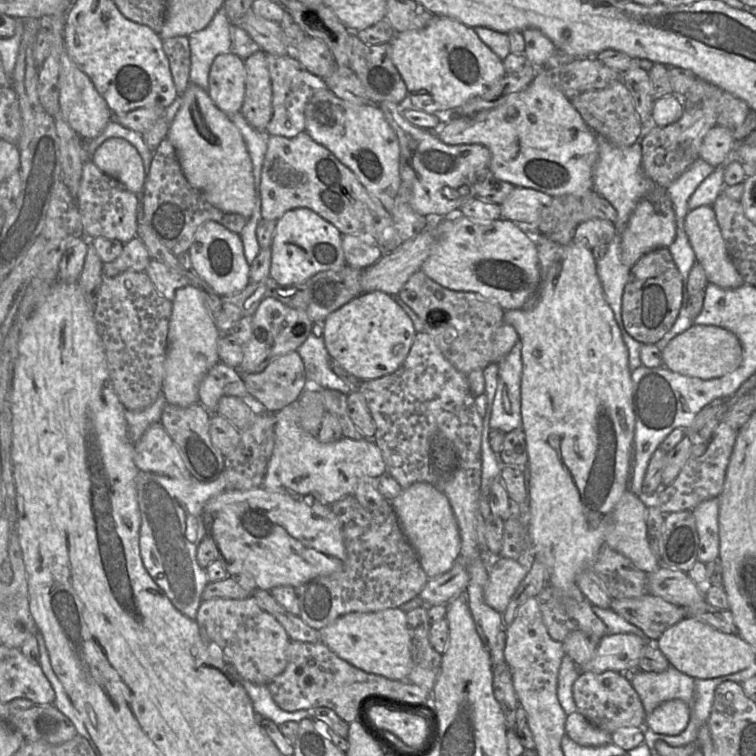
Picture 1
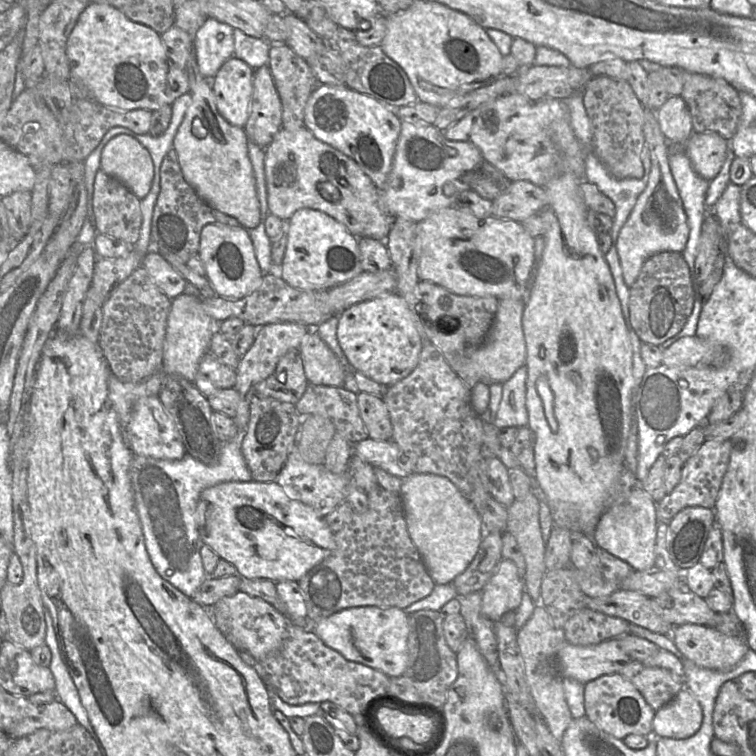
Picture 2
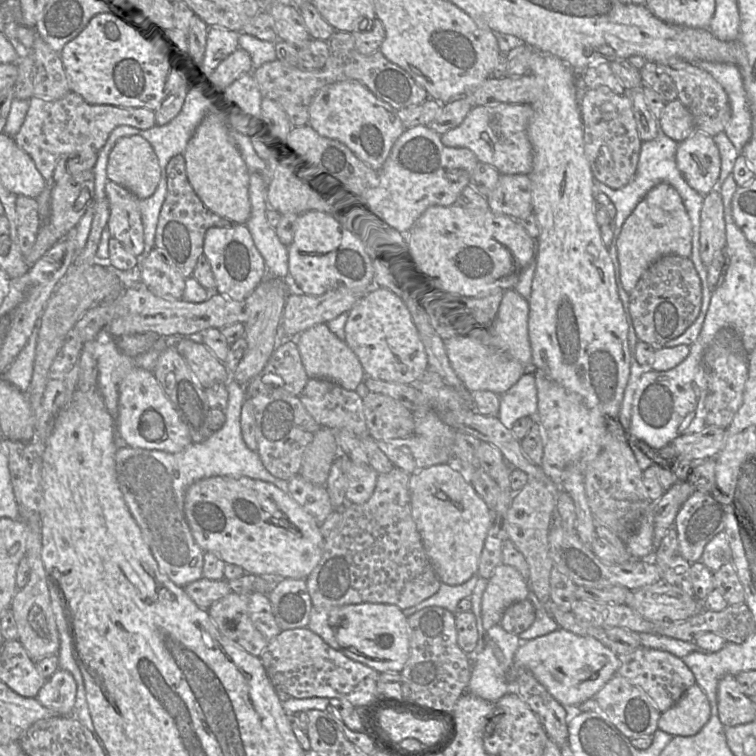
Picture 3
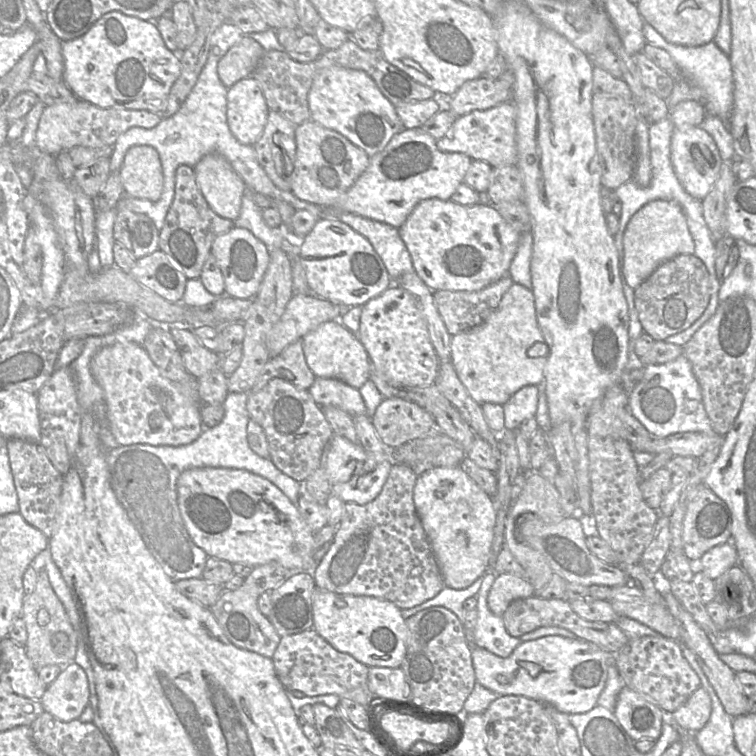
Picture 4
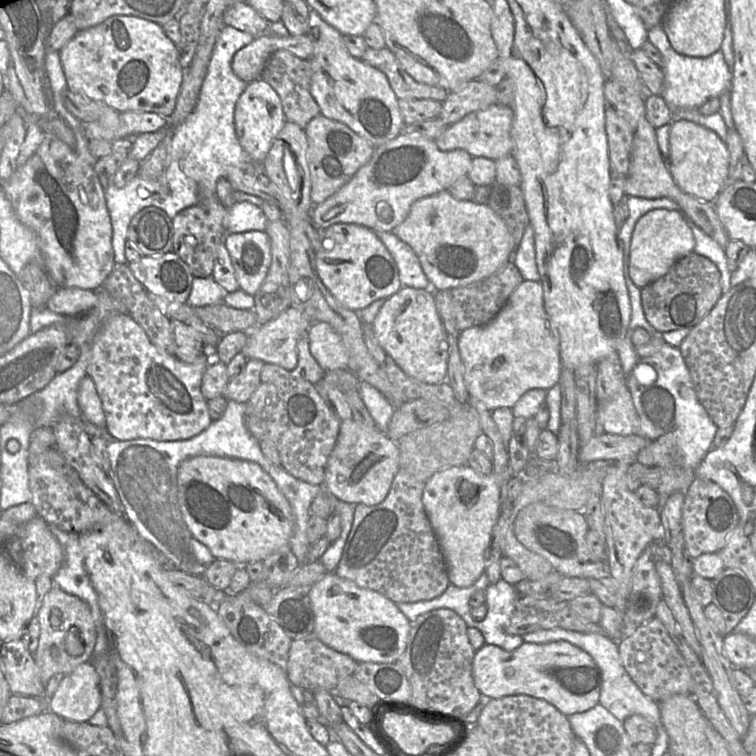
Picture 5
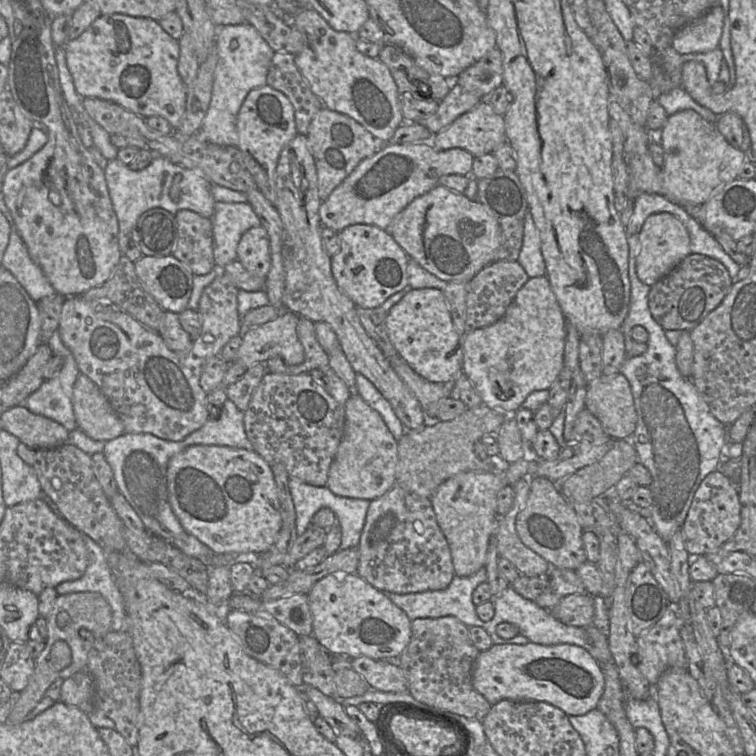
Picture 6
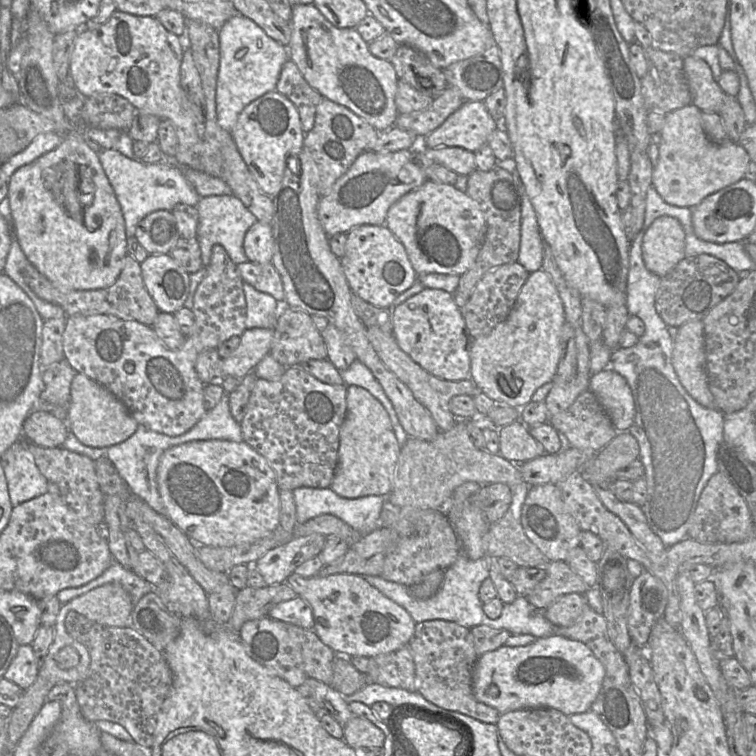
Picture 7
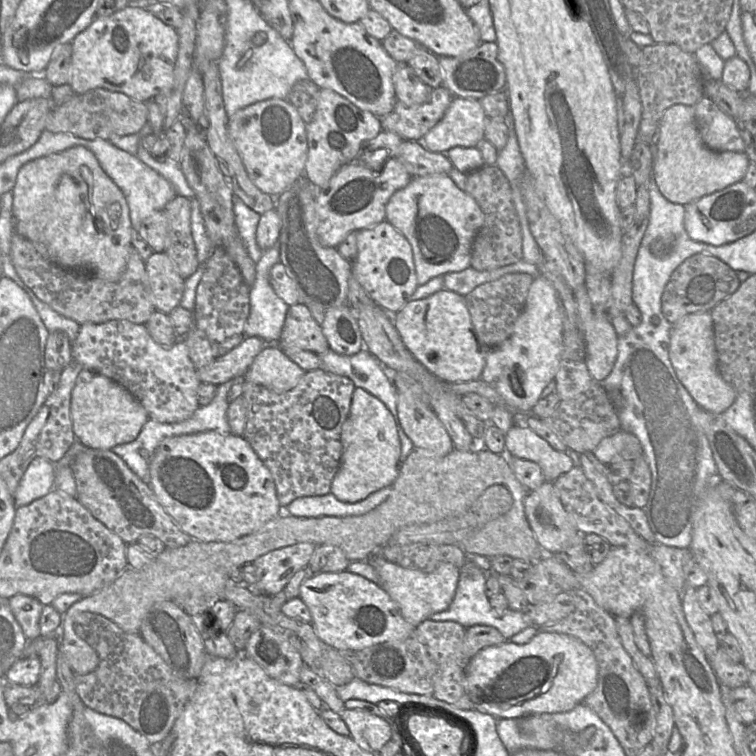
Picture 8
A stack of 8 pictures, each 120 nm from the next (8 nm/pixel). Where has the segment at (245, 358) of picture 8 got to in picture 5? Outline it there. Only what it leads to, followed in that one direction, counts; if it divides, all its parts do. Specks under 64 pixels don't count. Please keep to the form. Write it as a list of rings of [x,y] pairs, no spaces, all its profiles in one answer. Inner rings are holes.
[[[289,306],[286,310],[276,316],[274,319],[268,321],[263,325],[258,325],[253,328],[251,331],[243,331],[248,332],[247,342],[245,346],[242,348],[241,353],[247,359],[258,359],[263,361],[264,363],[272,363],[276,364],[286,370],[292,370],[297,365],[297,350],[296,344],[301,335],[307,333],[308,328],[311,325],[311,321],[309,318],[302,313],[299,309]]]

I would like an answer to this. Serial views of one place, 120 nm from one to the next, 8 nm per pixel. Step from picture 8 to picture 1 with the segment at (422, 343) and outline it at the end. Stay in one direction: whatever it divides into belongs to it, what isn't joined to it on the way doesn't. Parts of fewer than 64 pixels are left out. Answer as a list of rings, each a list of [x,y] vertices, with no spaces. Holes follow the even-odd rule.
[[[381,291],[361,293],[322,323],[322,337],[329,356],[361,381],[395,372],[406,359],[416,331],[413,323],[393,297]]]

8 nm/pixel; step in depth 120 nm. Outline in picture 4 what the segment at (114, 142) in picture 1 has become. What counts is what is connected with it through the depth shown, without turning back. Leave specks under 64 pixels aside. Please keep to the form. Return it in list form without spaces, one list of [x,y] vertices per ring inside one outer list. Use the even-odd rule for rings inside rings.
[[[149,145],[129,148],[118,171],[124,195],[156,202],[164,186],[163,169],[157,150]]]

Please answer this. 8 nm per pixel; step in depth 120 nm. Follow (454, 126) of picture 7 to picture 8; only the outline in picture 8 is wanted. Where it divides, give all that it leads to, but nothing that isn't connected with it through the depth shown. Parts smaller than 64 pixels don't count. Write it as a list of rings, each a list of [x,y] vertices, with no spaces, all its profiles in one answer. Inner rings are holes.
[[[454,97],[442,119],[423,137],[423,145],[444,154],[456,146],[476,147],[484,139],[487,121],[479,100]]]

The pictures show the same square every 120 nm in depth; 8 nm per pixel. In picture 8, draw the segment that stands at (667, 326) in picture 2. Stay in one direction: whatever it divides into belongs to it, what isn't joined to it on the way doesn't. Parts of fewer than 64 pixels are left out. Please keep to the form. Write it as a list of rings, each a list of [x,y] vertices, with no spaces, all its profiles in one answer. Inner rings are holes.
[[[706,253],[695,254],[684,260],[671,274],[661,297],[662,313],[671,324],[675,324],[687,314],[710,312],[719,302],[733,294],[740,284],[736,271],[722,260]]]

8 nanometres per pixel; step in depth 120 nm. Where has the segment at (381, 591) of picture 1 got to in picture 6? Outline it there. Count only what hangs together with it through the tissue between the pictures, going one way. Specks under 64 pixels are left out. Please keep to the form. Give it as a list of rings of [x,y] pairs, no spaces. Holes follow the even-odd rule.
[[[398,485],[370,501],[357,549],[359,562],[356,574],[382,592],[408,594],[443,590],[455,576],[449,545],[437,523],[430,498]]]

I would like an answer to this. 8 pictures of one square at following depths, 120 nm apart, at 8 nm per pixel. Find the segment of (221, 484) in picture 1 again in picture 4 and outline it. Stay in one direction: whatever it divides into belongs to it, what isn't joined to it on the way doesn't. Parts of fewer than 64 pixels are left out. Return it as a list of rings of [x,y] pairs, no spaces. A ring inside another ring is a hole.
[[[229,392],[223,405],[224,417],[212,428],[203,429],[193,442],[181,446],[152,446],[149,444],[131,444],[118,446],[107,451],[107,465],[112,490],[122,505],[131,523],[138,531],[145,546],[160,564],[165,574],[172,580],[200,578],[208,555],[196,546],[187,533],[177,503],[177,480],[179,475],[190,468],[228,468],[242,469],[272,482],[293,503],[297,505],[301,483],[281,472],[270,459],[255,454],[247,442],[247,424],[250,420],[247,410],[248,393]]]

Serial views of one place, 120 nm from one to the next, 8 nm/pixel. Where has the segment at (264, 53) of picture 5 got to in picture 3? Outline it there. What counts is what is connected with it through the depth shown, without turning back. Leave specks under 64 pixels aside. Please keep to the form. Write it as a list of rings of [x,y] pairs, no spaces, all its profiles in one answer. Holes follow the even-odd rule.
[[[238,47],[234,52],[217,61],[207,75],[207,86],[211,91],[217,92],[230,79],[252,71],[253,65],[249,53]]]

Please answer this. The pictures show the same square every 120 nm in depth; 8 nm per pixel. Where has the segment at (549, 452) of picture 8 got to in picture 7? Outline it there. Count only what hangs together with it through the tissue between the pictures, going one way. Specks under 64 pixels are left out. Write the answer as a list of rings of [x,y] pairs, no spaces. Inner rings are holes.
[[[520,420],[498,429],[499,448],[506,460],[521,464],[546,454],[544,447],[529,433],[529,428]]]

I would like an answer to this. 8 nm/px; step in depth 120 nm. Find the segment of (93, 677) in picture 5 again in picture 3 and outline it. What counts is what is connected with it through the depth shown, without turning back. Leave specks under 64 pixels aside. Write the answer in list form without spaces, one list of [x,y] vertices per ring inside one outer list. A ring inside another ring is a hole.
[[[57,670],[39,690],[36,700],[61,716],[74,713],[77,684],[73,675],[65,670]]]

